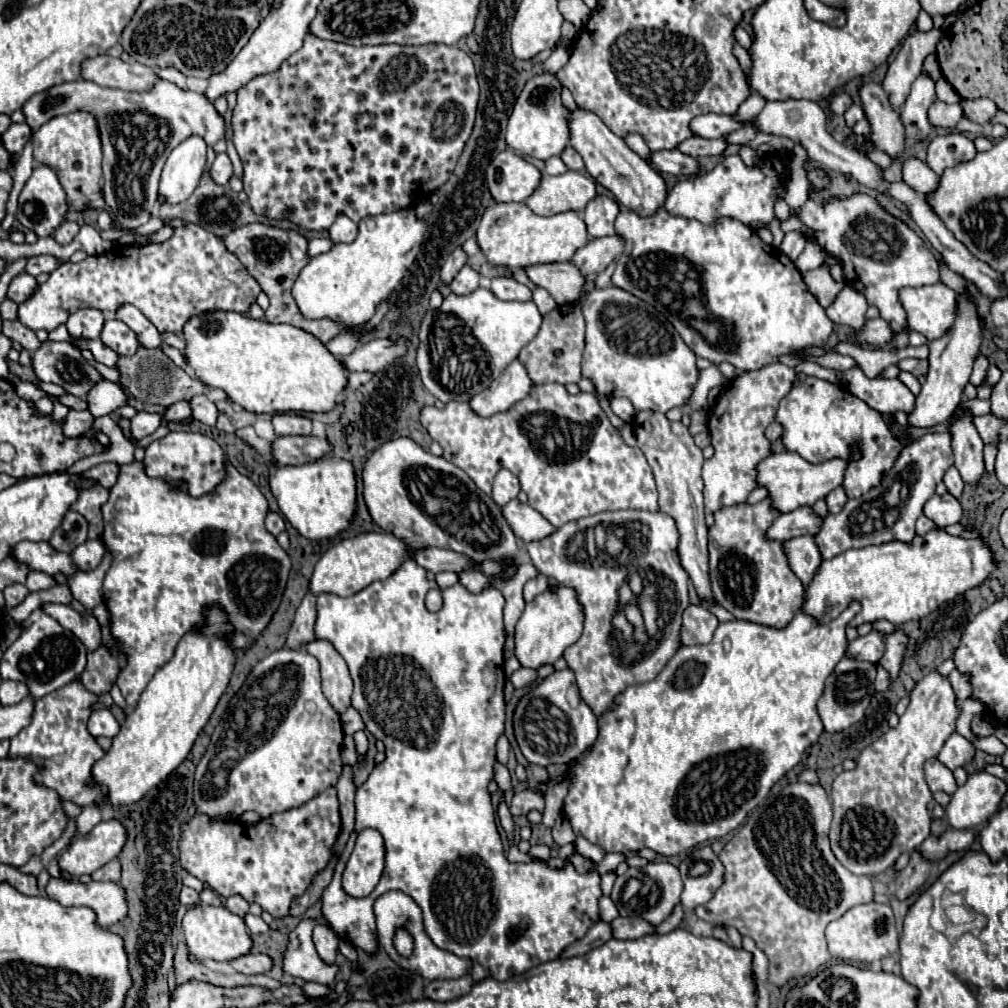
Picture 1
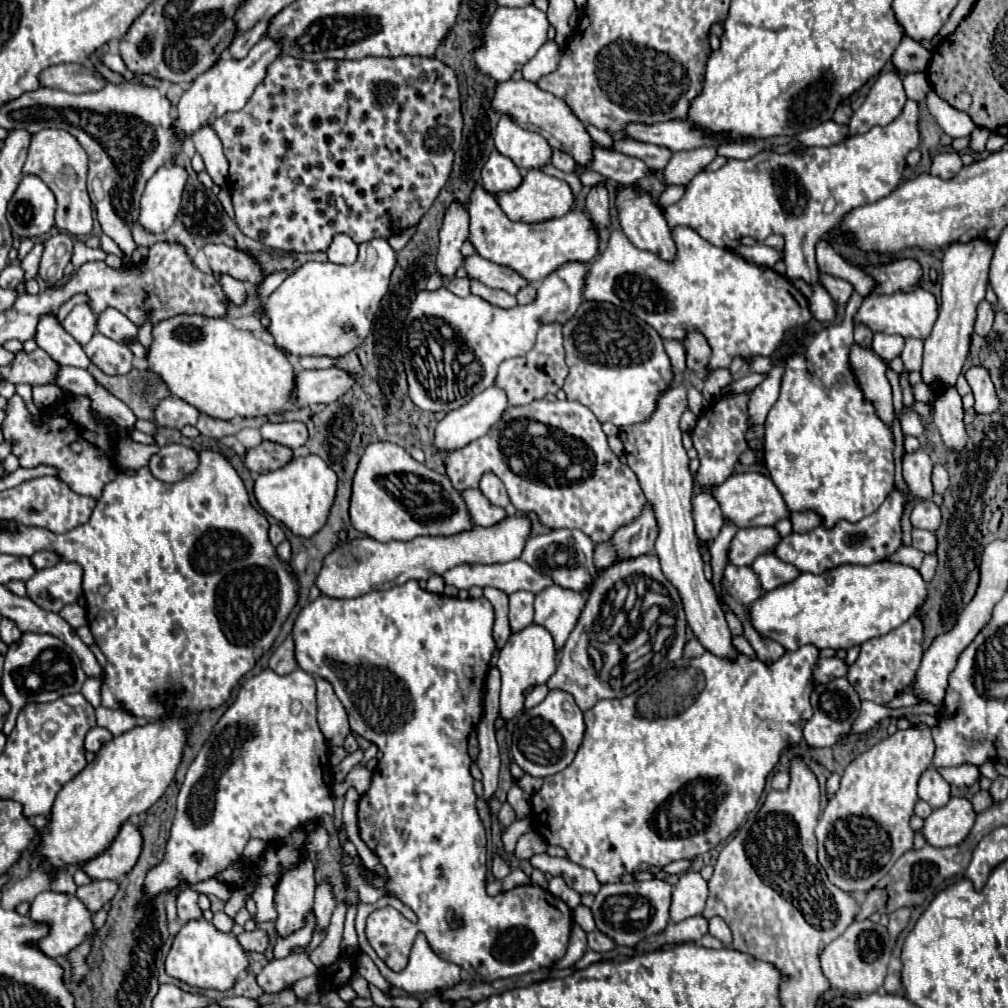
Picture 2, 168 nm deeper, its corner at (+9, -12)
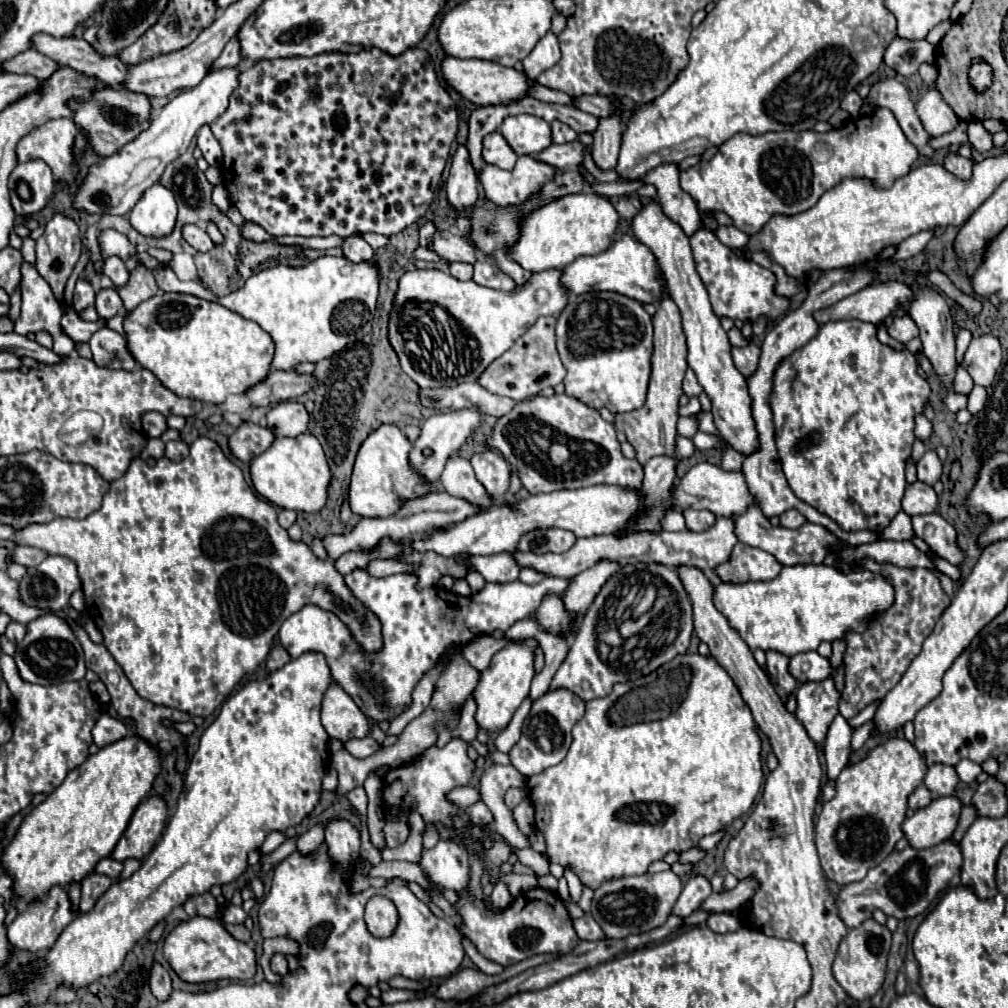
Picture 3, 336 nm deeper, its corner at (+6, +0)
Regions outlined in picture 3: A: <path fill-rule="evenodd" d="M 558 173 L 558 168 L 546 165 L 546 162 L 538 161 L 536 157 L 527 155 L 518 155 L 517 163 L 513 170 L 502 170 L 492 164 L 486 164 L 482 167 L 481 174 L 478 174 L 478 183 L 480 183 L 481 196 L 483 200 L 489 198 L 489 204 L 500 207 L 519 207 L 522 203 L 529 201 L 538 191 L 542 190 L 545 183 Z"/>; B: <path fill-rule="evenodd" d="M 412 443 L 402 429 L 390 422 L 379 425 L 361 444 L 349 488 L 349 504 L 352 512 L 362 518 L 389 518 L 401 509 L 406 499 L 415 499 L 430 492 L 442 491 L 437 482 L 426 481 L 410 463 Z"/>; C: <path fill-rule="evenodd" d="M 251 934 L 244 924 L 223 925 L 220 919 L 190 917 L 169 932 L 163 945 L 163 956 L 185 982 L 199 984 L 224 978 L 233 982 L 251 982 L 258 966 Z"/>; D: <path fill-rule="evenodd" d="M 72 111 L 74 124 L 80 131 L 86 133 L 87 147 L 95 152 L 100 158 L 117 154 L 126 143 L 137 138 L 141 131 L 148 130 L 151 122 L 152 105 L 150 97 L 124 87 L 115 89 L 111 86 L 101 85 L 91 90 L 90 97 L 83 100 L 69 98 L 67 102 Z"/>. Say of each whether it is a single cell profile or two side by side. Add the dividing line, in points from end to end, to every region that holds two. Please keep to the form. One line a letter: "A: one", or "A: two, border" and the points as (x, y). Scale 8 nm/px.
A: one
B: one
C: two, border (224, 924), (224, 927), (236, 939), (250, 943)
D: one

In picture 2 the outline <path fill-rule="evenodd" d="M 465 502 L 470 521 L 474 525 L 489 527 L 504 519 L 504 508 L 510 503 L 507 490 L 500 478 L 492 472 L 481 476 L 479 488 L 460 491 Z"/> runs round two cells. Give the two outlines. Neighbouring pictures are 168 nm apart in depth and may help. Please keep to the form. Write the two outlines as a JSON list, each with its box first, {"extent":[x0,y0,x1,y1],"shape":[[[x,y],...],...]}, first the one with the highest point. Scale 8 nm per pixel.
[{"extent":[479,472,510,508],"shape":[[[486,472],[481,476],[479,490],[492,504],[499,506],[499,508],[505,508],[510,503],[502,480],[492,472]]]},{"extent":[460,488,506,527],"shape":[[[466,488],[460,491],[462,501],[465,502],[470,521],[474,525],[489,527],[504,519],[506,512],[492,504],[479,488]]]}]

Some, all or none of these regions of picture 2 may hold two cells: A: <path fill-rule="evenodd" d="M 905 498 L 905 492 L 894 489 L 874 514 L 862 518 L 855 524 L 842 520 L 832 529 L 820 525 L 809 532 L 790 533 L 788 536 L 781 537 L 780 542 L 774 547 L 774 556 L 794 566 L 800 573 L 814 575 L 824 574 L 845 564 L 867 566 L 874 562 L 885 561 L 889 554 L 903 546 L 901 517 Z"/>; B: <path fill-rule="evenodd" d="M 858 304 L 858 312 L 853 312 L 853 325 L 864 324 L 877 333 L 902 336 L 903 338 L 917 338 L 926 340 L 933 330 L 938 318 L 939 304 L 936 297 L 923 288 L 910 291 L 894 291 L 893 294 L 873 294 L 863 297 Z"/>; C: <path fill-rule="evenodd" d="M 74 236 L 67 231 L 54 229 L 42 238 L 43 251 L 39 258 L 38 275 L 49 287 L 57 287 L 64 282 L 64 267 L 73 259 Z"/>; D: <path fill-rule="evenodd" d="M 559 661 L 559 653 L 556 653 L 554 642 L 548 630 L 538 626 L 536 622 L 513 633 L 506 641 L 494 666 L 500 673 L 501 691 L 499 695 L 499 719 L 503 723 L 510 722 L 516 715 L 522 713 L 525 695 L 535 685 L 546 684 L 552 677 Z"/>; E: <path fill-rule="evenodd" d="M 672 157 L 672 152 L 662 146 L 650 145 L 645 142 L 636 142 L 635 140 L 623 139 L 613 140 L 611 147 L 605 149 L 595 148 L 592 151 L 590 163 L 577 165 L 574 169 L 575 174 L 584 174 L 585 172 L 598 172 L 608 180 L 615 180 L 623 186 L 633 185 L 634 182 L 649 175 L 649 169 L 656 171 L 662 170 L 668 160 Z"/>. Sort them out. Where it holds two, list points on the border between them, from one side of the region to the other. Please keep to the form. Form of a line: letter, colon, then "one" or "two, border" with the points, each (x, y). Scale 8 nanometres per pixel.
A: one
B: one
C: one
D: one
E: two, border (606, 148), (638, 157), (648, 169)

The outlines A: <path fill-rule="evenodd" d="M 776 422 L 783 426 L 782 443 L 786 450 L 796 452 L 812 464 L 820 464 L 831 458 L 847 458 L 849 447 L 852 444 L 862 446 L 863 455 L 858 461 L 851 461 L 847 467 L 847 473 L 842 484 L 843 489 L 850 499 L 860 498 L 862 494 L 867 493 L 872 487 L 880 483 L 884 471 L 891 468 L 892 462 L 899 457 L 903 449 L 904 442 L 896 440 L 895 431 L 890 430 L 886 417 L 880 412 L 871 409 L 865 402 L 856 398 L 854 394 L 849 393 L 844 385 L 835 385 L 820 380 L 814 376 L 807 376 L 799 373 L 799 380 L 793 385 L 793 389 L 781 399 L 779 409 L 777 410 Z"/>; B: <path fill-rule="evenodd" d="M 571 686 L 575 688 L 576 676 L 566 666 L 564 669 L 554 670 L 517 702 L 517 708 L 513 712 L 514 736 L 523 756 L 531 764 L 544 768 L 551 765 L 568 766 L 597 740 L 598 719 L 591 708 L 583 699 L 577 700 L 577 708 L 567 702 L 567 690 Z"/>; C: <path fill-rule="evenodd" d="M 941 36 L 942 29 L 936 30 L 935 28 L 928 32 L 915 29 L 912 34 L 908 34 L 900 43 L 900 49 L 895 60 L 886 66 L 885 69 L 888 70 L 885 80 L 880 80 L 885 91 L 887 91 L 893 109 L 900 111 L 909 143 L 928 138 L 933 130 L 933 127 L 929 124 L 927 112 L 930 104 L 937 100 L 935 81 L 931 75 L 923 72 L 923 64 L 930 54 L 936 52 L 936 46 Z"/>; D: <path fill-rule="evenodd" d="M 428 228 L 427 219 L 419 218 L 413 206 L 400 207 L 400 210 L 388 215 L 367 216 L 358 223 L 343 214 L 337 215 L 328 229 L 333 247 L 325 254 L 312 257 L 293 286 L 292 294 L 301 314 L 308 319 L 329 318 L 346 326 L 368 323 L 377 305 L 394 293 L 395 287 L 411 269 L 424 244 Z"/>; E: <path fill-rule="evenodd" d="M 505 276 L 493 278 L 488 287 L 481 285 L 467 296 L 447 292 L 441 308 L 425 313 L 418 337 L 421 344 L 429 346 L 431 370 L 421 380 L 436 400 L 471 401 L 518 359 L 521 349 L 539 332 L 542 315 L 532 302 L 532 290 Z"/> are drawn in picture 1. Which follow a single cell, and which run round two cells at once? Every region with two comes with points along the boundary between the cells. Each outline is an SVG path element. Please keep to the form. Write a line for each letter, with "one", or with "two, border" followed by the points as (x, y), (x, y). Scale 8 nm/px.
A: one
B: one
C: two, border (922, 71), (910, 85), (900, 110)
D: two, border (358, 223), (357, 233), (351, 241), (334, 244)
E: two, border (489, 287), (494, 295), (503, 300), (531, 301)

